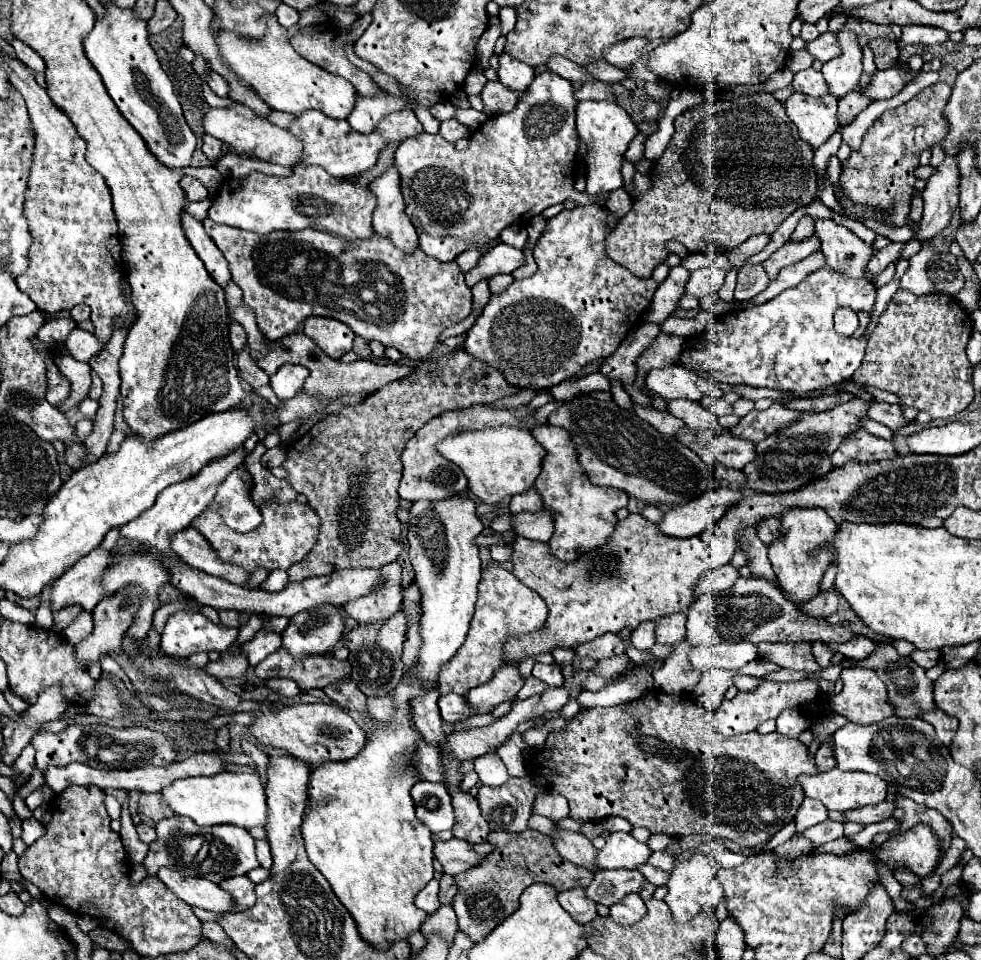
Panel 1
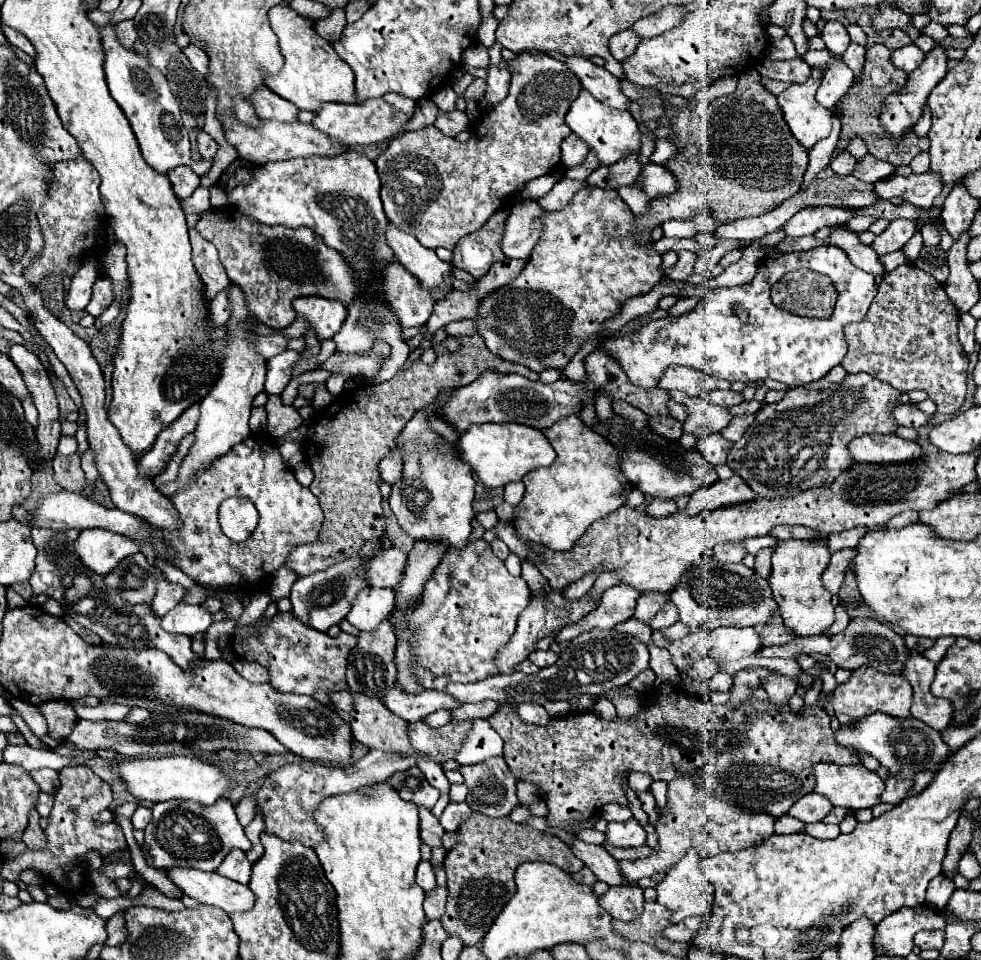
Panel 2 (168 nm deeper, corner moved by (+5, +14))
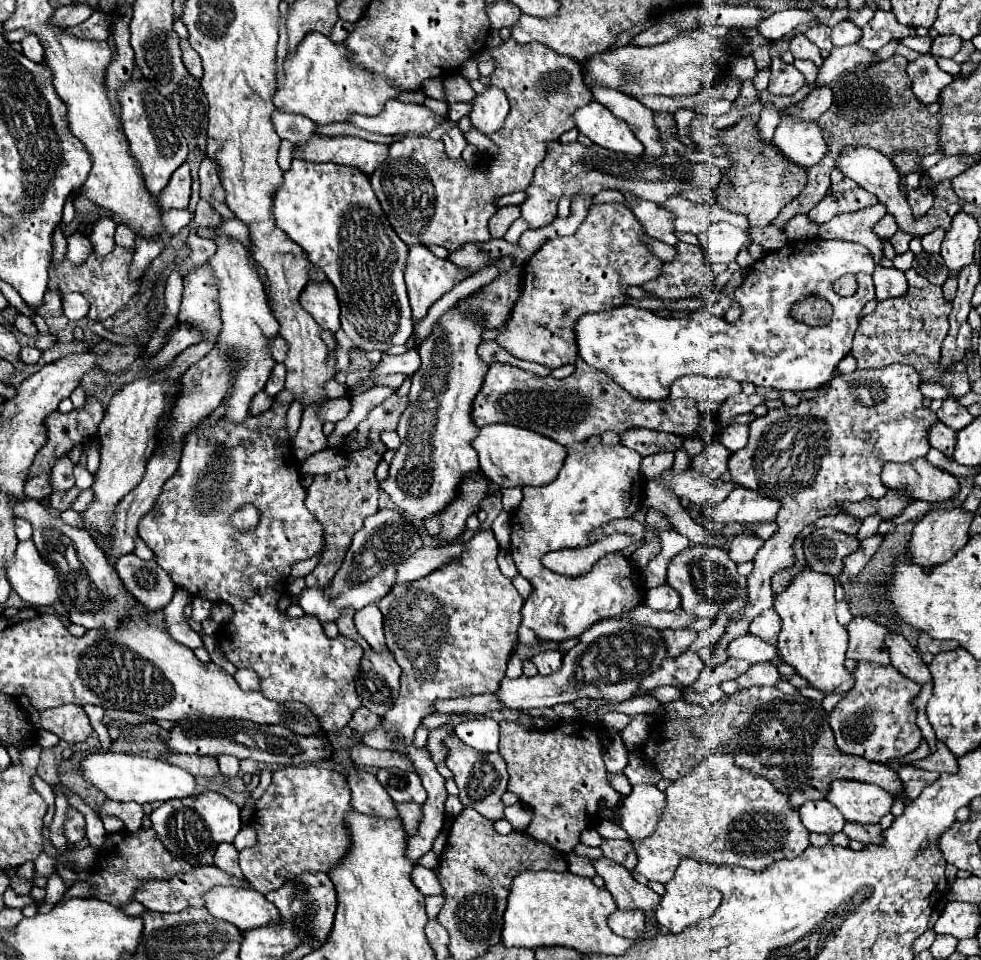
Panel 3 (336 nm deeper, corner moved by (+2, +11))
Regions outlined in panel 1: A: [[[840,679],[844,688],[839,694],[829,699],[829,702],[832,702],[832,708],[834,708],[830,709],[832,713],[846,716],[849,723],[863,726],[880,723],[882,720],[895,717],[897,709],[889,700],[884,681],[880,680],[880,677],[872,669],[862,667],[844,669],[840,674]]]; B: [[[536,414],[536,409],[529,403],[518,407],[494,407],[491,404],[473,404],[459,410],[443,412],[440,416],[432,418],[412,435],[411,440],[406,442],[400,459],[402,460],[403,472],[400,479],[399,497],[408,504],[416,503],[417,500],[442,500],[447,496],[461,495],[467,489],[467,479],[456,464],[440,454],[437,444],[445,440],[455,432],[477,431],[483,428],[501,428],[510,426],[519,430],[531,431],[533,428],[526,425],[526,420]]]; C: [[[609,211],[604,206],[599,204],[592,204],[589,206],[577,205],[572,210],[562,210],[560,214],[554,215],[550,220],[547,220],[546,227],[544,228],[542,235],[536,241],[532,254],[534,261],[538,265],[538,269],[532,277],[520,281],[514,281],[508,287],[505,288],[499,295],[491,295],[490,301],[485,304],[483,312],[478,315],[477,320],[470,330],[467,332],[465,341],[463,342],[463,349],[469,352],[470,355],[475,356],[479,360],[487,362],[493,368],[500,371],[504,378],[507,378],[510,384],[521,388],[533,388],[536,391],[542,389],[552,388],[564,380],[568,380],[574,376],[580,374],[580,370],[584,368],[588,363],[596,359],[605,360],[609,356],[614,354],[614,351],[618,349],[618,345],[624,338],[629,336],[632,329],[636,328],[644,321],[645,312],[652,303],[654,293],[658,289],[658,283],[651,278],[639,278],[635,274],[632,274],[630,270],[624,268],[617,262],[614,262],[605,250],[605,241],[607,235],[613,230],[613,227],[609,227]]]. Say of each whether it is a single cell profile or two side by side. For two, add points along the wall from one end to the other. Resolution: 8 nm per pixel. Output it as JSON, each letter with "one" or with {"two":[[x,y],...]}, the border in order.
{"A":"one","B":"one","C":"one"}

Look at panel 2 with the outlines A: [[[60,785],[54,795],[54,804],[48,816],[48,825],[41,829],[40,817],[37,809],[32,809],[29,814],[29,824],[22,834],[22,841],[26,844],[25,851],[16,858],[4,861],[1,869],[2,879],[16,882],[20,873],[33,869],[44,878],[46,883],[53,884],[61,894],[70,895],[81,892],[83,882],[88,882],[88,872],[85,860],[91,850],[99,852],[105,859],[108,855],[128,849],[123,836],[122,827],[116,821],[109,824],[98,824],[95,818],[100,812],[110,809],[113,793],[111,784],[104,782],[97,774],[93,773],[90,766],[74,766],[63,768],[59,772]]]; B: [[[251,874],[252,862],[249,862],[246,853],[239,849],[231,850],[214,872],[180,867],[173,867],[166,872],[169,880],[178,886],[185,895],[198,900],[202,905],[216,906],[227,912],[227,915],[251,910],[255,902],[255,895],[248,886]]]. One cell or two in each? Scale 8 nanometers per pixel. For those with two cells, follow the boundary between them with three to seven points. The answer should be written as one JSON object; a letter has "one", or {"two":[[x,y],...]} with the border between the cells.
{"A":{"two":[[44,829],[44,846],[38,848],[26,847]]},"B":{"two":[[216,871],[224,877],[247,885]]}}

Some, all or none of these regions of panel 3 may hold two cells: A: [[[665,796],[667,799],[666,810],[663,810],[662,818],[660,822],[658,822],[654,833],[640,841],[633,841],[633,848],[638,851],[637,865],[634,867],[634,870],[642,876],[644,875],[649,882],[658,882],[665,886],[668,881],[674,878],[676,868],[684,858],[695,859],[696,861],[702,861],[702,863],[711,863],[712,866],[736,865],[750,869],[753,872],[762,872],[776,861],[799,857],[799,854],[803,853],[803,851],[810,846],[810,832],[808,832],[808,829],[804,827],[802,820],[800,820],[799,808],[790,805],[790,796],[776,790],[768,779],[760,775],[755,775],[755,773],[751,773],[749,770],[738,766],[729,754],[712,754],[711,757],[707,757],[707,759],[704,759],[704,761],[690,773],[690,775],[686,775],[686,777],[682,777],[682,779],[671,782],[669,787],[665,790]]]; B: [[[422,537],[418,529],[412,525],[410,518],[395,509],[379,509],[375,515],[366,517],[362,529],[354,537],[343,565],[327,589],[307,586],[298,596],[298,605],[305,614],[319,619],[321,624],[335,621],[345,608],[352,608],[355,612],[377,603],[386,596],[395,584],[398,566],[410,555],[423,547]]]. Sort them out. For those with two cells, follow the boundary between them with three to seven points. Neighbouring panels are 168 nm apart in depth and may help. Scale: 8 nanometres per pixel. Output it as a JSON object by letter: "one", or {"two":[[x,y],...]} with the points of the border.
{"A":"one","B":"one"}

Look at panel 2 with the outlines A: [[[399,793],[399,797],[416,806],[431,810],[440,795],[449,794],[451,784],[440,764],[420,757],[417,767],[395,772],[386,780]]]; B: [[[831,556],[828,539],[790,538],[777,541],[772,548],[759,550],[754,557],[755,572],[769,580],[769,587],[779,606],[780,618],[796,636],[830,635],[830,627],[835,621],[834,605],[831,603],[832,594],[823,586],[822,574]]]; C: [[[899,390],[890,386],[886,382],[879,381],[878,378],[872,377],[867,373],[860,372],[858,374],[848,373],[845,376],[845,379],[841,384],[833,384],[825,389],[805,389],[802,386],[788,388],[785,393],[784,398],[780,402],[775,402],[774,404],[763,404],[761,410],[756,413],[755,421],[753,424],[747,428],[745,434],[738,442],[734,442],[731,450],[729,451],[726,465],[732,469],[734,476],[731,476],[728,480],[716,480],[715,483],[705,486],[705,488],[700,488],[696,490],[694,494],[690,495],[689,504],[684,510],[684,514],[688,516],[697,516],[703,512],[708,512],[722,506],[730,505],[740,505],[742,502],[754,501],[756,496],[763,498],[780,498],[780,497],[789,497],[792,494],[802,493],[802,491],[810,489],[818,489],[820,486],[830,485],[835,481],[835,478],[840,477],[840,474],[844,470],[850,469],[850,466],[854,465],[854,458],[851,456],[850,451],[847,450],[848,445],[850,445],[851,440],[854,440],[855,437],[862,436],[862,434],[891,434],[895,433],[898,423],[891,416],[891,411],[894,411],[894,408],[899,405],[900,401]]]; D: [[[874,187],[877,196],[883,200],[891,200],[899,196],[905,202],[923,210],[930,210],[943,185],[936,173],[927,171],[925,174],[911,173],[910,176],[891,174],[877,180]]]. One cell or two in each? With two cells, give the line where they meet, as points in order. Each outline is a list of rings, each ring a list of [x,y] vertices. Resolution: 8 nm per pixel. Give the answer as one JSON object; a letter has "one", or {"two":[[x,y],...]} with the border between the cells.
{"A":{"two":[[418,766],[422,774],[440,794]]},"B":{"two":[[772,548],[771,563],[768,578]]},"C":{"two":[[734,474],[736,473],[757,495]]},"D":"one"}

